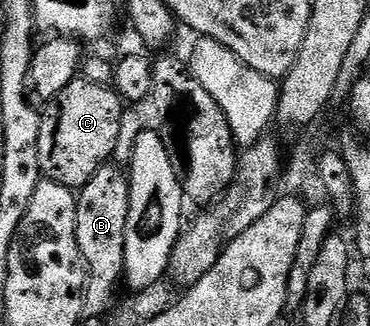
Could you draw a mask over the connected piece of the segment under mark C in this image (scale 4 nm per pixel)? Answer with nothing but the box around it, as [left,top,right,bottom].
[39,80,123,192]

